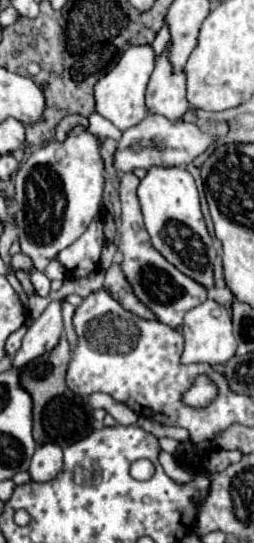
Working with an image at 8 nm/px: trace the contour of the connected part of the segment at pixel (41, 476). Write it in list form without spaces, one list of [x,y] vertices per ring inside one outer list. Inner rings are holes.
[[[46,443],[36,449],[28,473],[32,481],[46,483],[52,481],[60,473],[60,469],[62,469],[62,449],[52,443]]]

